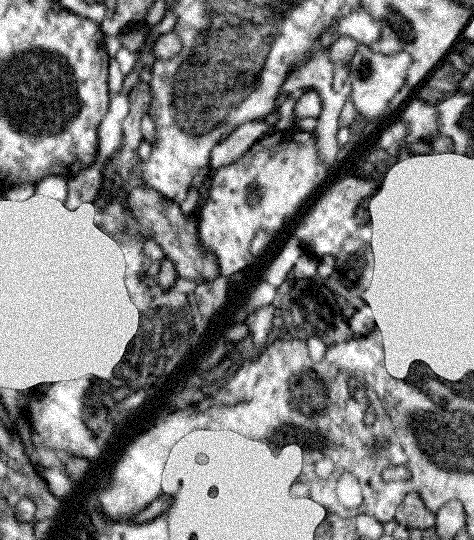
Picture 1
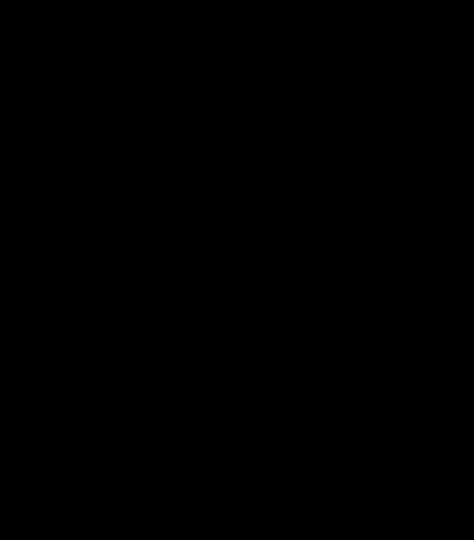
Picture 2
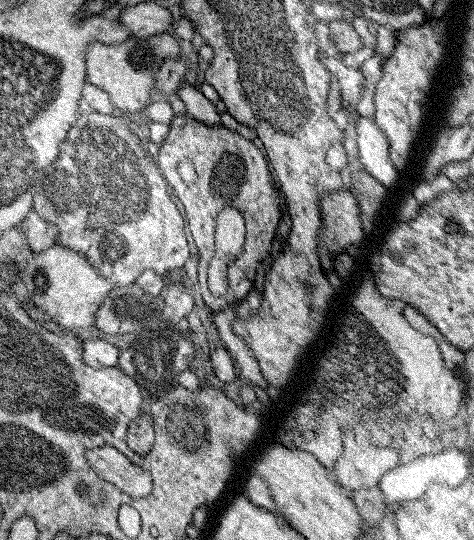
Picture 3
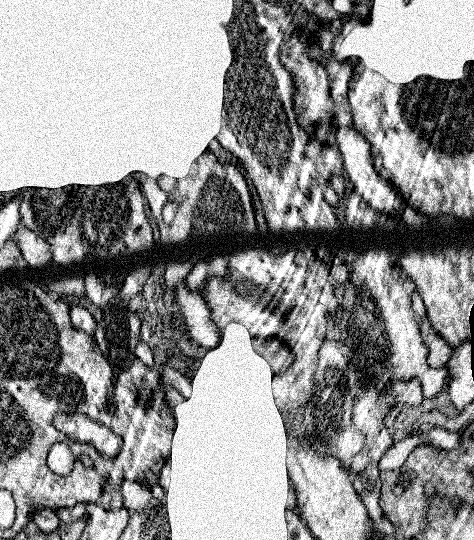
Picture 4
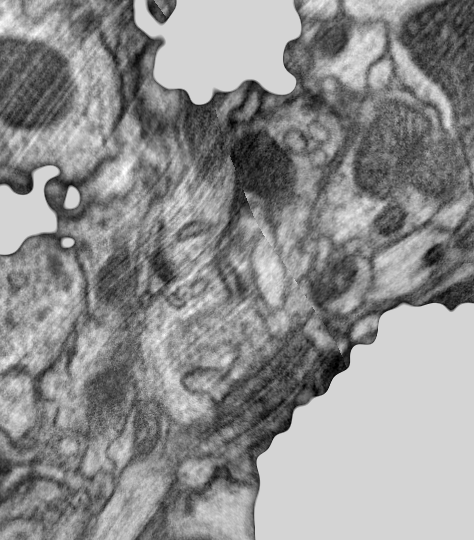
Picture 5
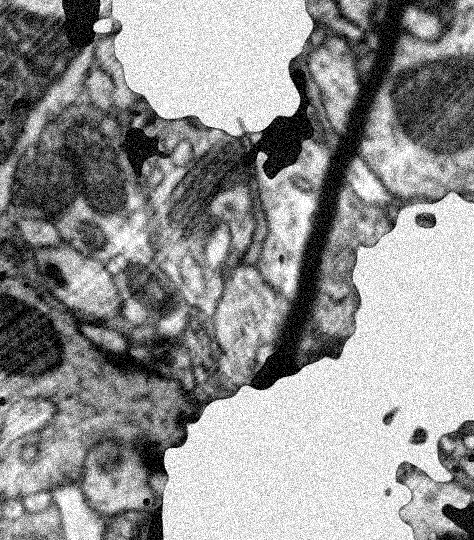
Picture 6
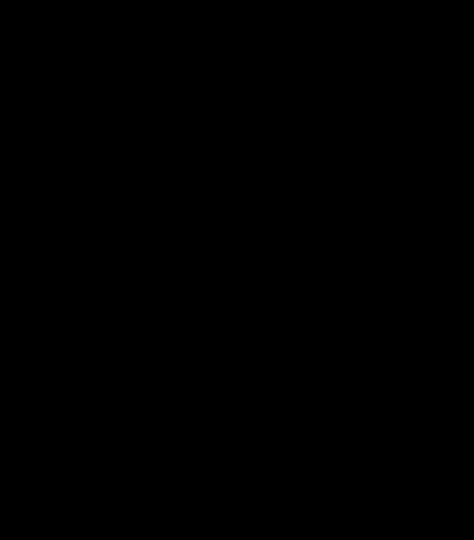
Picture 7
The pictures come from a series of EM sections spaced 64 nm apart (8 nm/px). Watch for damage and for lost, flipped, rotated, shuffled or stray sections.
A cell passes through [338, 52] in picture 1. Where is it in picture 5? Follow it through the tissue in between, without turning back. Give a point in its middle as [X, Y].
[306, 34]

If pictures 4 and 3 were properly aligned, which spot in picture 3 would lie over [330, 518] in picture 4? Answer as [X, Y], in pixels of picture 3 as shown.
[319, 517]

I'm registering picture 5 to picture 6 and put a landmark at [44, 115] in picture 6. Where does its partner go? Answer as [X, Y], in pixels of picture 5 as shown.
[433, 98]

